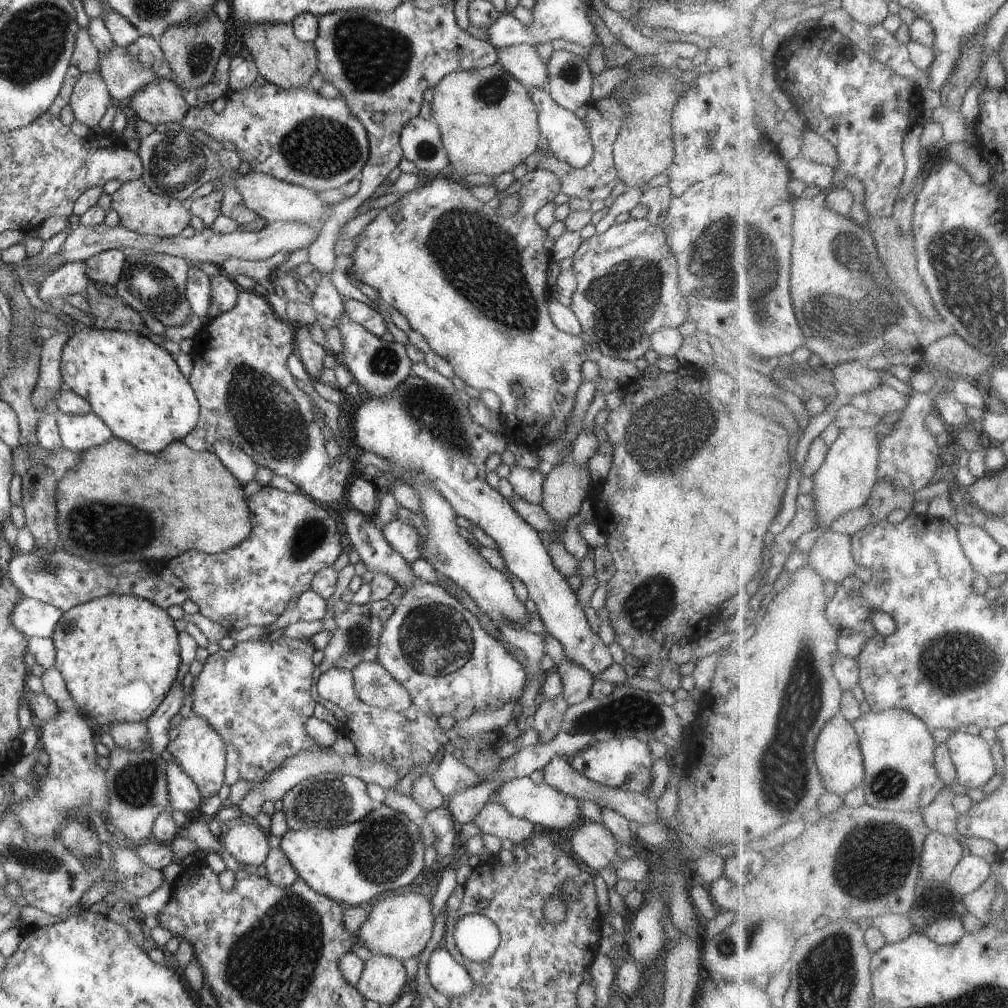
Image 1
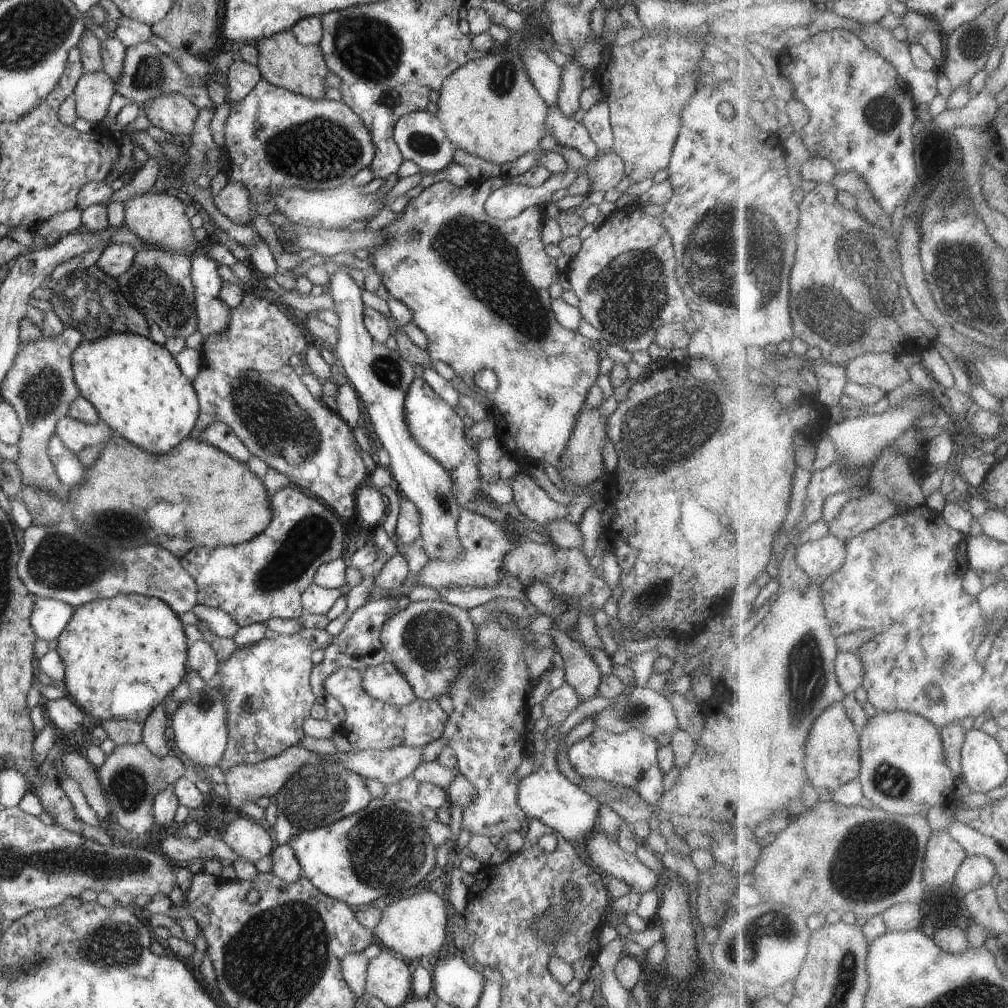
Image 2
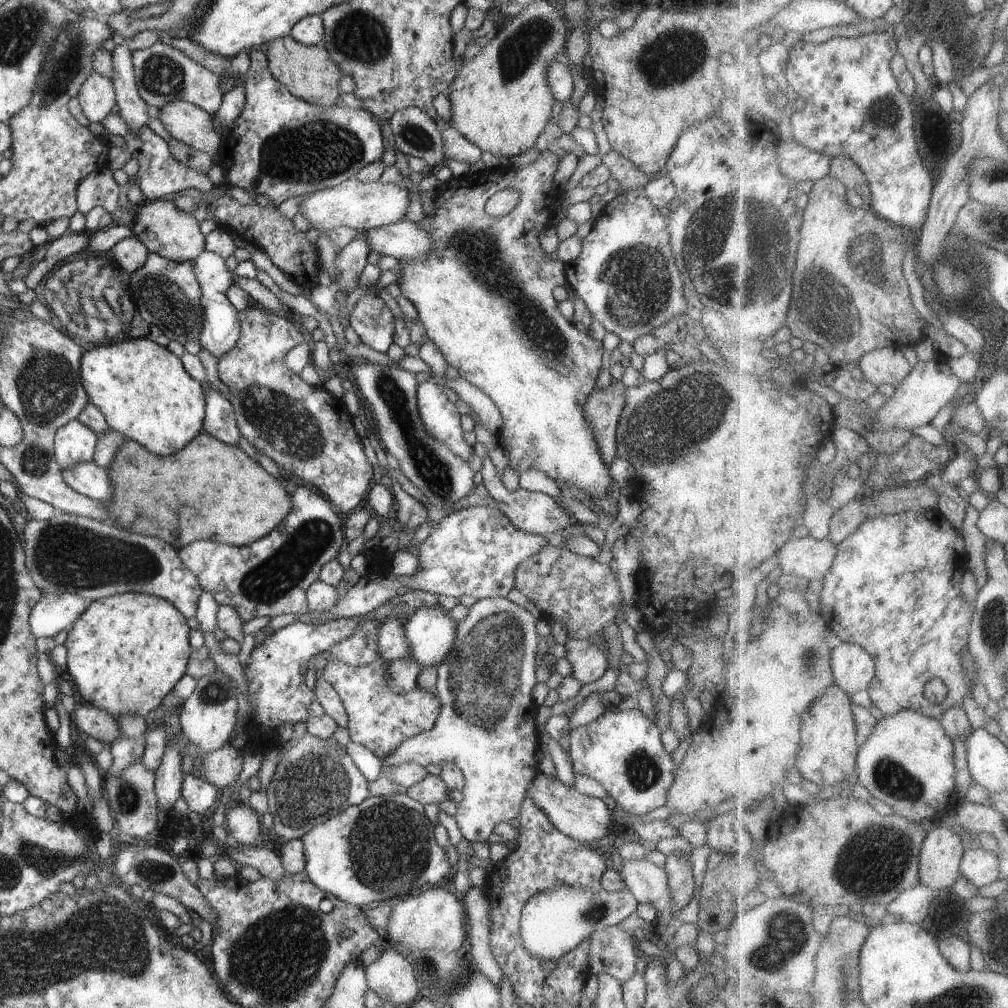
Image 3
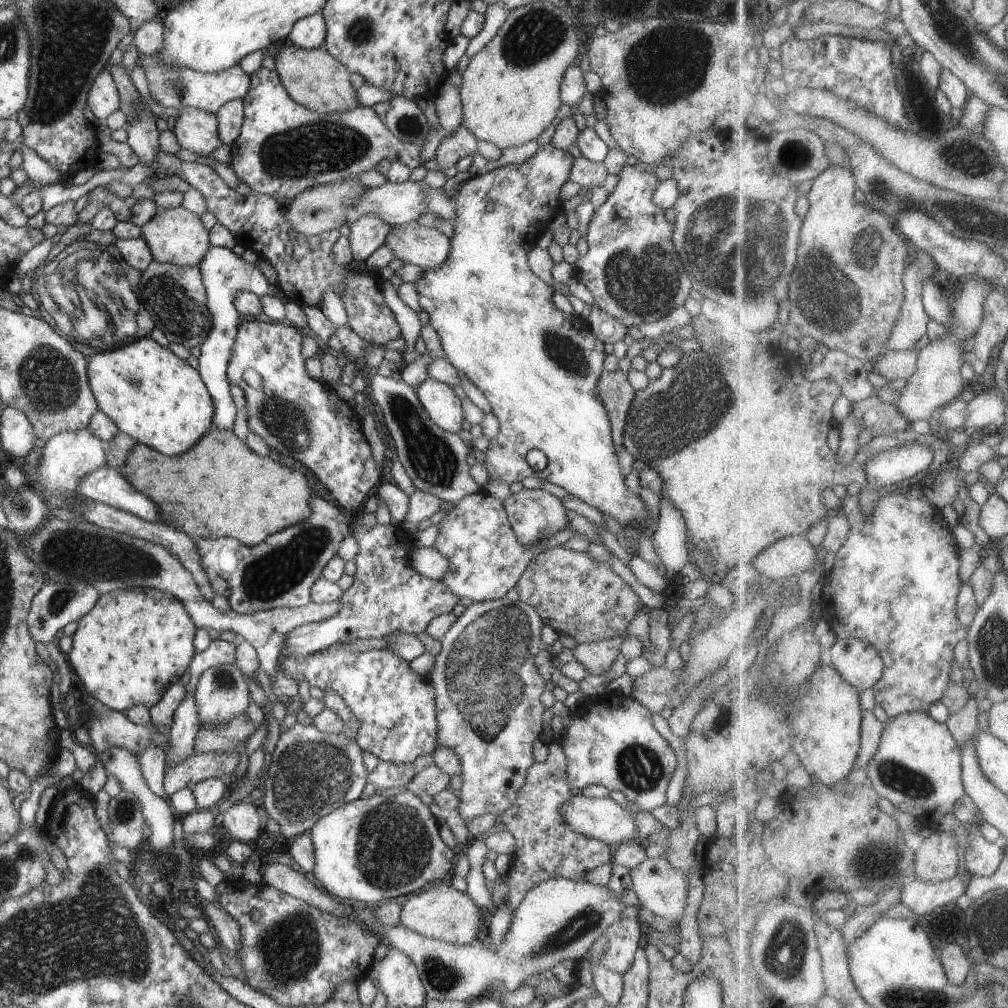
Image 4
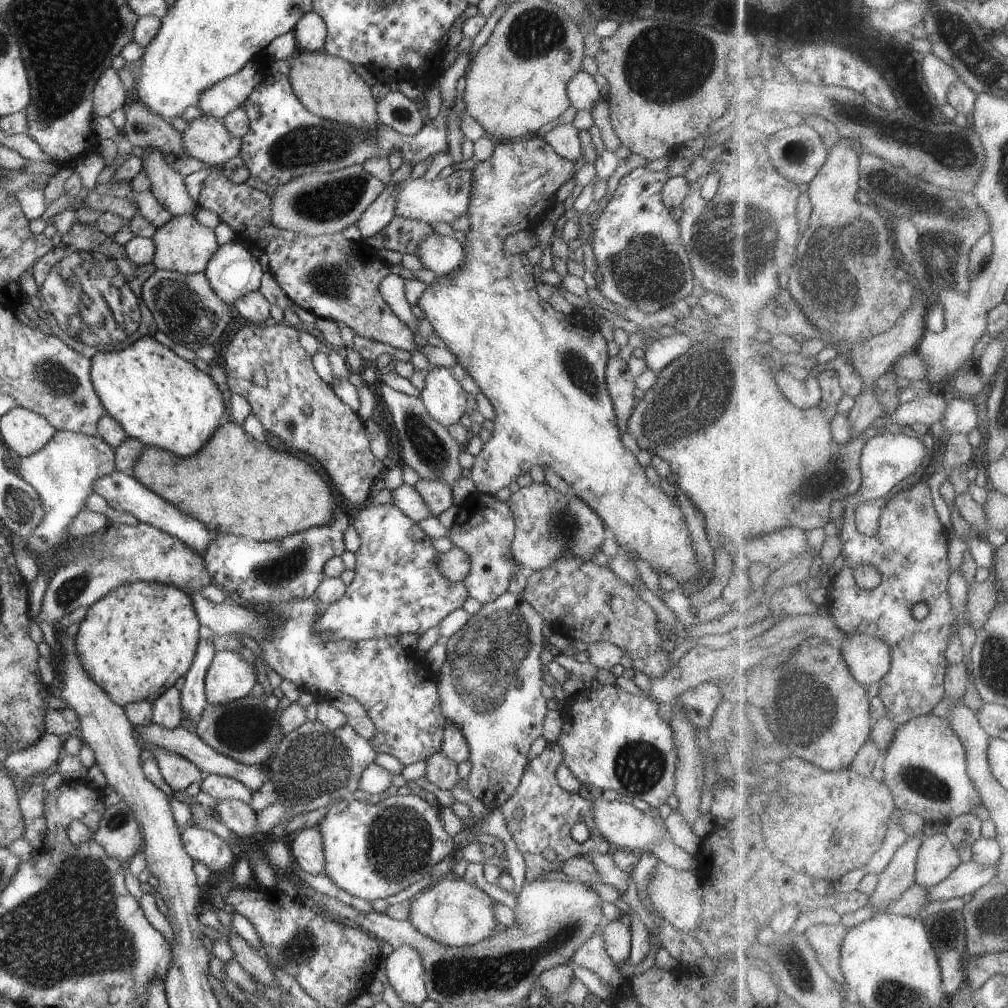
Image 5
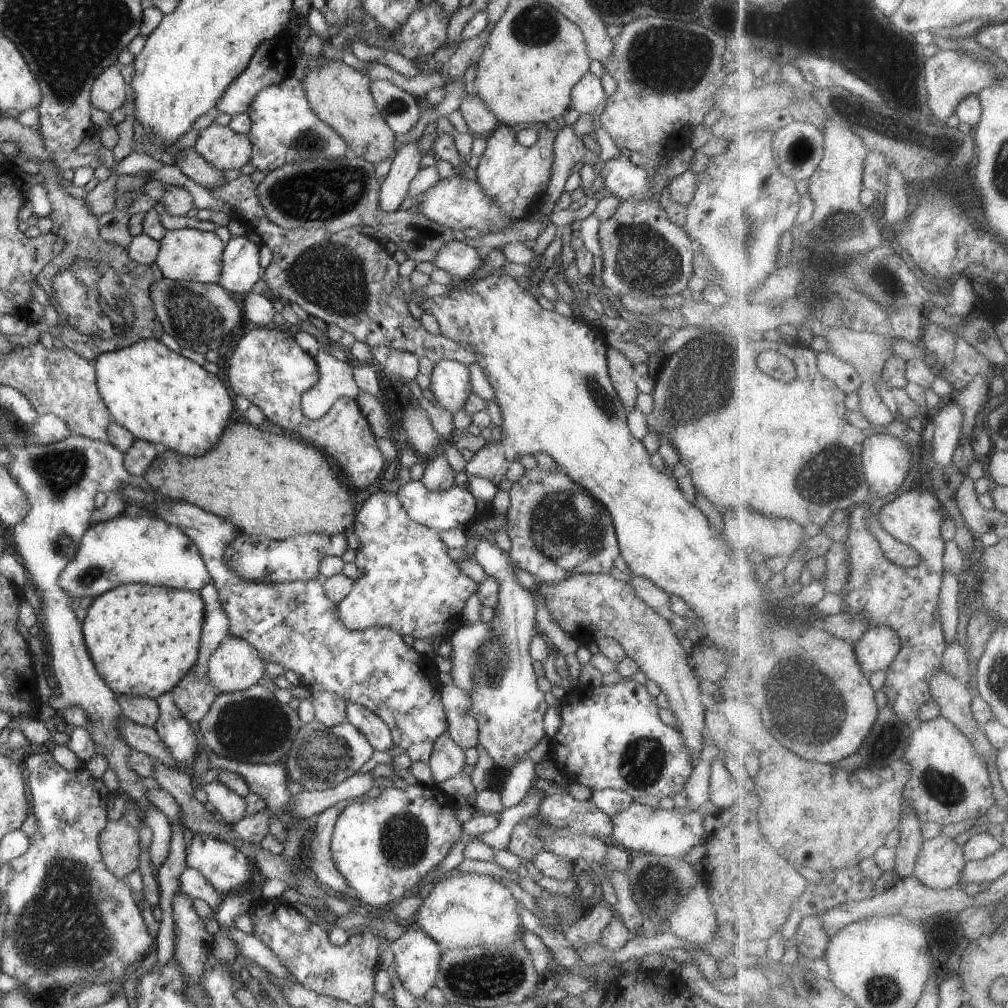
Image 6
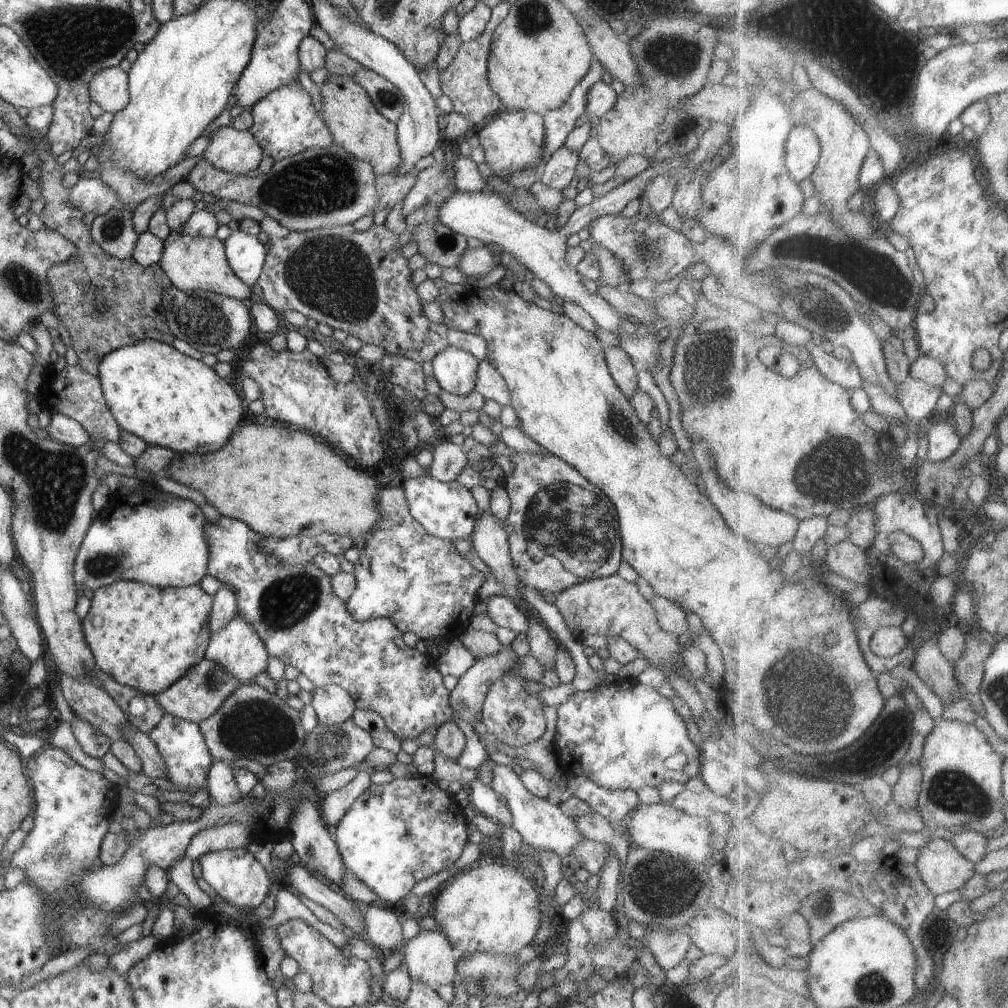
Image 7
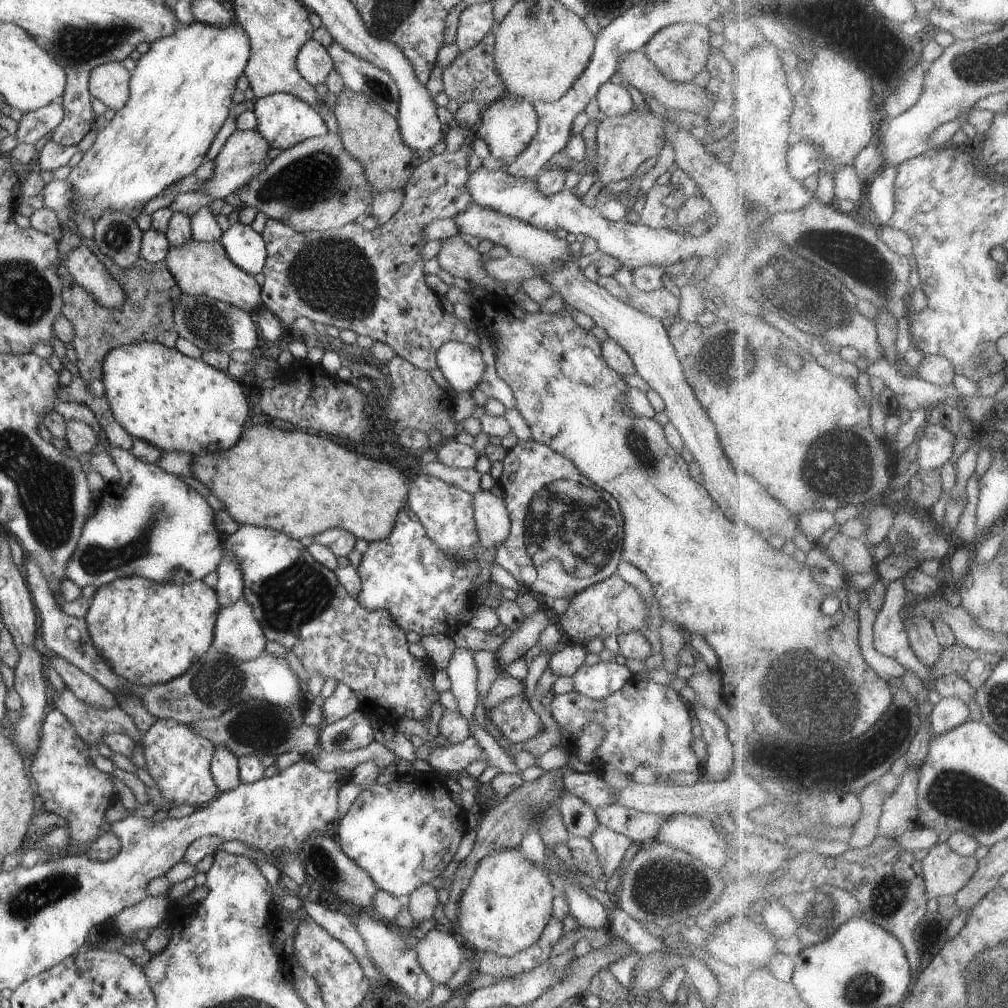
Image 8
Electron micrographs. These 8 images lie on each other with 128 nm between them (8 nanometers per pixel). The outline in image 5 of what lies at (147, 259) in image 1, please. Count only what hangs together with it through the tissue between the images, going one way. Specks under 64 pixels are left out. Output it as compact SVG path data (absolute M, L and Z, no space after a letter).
M157 269L148 281L144 282L140 296L152 314L158 330L164 332L176 345L194 352L205 346L214 347L216 340L222 336L235 315L234 308L228 306L210 289L203 272L180 274Z

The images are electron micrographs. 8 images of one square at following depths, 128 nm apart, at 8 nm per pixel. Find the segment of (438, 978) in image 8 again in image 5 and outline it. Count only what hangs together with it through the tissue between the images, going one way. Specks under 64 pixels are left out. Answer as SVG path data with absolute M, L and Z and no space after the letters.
M402 944L383 959L383 964L388 982L402 1003L420 1007L428 994L424 960L418 948Z

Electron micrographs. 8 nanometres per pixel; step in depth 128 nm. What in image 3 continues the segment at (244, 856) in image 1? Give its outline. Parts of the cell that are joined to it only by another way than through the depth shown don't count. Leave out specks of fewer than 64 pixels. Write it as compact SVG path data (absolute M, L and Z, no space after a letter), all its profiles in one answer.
M240 803L229 812L226 812L224 827L229 838L240 845L251 847L267 846L262 840L265 832L263 825L258 820L256 811L248 804Z

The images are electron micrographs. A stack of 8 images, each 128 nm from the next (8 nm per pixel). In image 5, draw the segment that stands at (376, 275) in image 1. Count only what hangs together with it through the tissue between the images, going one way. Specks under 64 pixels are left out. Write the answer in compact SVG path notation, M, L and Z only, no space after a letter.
M536 134L524 139L512 139L506 141L496 141L492 156L483 162L477 164L477 167L470 172L472 176L472 190L470 190L470 206L468 208L468 217L470 218L470 230L466 233L466 242L464 242L464 260L460 268L452 270L446 277L437 277L433 284L428 285L424 294L418 300L418 307L424 313L425 318L430 322L434 331L440 339L441 344L445 345L452 354L456 356L458 364L470 374L470 378L478 384L482 394L488 398L494 411L494 431L492 438L483 444L483 450L475 457L474 466L469 470L471 482L476 486L479 494L496 495L496 492L508 488L512 482L516 482L518 477L524 473L530 474L534 466L541 466L554 470L554 474L559 476L570 486L571 493L575 498L584 501L602 520L609 529L623 552L631 550L643 558L651 566L652 570L666 571L672 574L679 582L680 587L687 581L691 581L698 576L700 569L707 570L704 566L699 566L694 558L691 538L688 535L685 518L678 504L678 500L672 500L667 494L662 492L659 487L654 487L648 483L644 468L640 467L636 457L624 446L621 439L621 432L617 427L617 418L611 396L608 394L605 383L605 370L609 359L607 351L607 341L602 337L600 329L594 326L592 320L586 318L586 322L577 322L574 315L567 315L556 311L547 300L543 300L536 291L536 281L534 279L534 269L530 264L528 257L524 253L508 254L504 250L504 240L521 230L534 230L543 218L547 215L550 208L556 203L556 191L562 184L573 178L576 171L576 161L562 158L542 136Z

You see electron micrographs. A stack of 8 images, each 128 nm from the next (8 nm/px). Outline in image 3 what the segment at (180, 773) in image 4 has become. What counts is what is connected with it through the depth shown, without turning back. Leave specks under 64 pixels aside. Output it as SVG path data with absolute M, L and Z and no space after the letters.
M231 744L199 757L202 760L202 773L208 782L214 782L221 791L227 789L230 784L234 785L239 779L244 757L240 755L239 749L235 749Z

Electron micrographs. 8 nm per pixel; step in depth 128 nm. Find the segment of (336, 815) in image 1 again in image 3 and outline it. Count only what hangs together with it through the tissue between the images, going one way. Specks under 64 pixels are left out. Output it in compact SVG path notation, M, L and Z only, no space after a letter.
M306 733L300 740L283 742L282 760L272 776L272 781L266 791L269 812L273 816L273 829L271 834L282 840L301 839L309 833L313 826L326 822L330 817L340 814L343 810L359 805L370 797L369 782L366 781L360 769L354 764L344 747L340 747L334 738L321 739Z

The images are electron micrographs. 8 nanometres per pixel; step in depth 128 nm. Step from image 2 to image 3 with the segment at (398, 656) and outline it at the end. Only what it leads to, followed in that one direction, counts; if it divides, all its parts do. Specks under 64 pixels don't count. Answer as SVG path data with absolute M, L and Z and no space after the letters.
M440 605L422 607L413 612L403 622L403 631L410 647L409 656L412 661L423 670L430 666L437 667L448 656L453 647L453 642L457 633L458 623L452 619L450 610L444 609Z

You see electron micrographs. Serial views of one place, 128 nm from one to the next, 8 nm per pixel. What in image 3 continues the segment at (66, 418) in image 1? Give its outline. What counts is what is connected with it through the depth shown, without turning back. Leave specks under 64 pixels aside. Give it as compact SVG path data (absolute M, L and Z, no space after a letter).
M77 418L55 432L55 459L61 468L92 461L99 435Z

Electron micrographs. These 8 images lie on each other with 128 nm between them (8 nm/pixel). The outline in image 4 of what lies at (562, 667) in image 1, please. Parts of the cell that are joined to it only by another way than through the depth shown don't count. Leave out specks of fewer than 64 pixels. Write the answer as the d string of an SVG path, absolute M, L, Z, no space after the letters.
M616 638L593 641L590 643L578 643L574 648L574 661L580 662L589 675L600 677L610 670L611 666L620 655L620 647L625 638Z

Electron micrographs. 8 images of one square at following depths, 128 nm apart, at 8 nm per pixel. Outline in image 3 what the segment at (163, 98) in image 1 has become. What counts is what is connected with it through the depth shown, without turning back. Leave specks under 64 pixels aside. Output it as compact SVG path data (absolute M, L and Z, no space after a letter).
M183 100L166 103L159 108L158 120L168 134L189 147L214 155L220 150L222 138L214 130L214 116Z

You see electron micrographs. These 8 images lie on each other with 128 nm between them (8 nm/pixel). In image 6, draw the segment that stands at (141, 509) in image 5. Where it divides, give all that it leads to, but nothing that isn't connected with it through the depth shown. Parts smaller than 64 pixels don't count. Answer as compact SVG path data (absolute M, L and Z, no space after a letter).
M122 485L116 492L118 498L129 506L142 506L150 514L156 513L158 518L168 524L176 525L198 547L202 560L210 573L219 594L219 603L229 618L230 636L240 637L251 644L265 662L281 664L284 670L292 670L299 678L299 684L312 694L315 692L331 692L347 701L362 705L377 714L391 732L393 746L402 748L413 762L427 763L434 750L434 743L439 736L446 735L448 721L445 717L441 701L443 684L439 681L436 670L424 666L420 653L408 647L399 634L388 627L370 627L363 631L348 630L337 617L337 604L327 597L322 580L294 581L291 583L264 583L247 581L238 576L223 560L223 550L238 534L238 530L214 516L204 512L200 507L174 501L167 503L154 491L134 485Z

